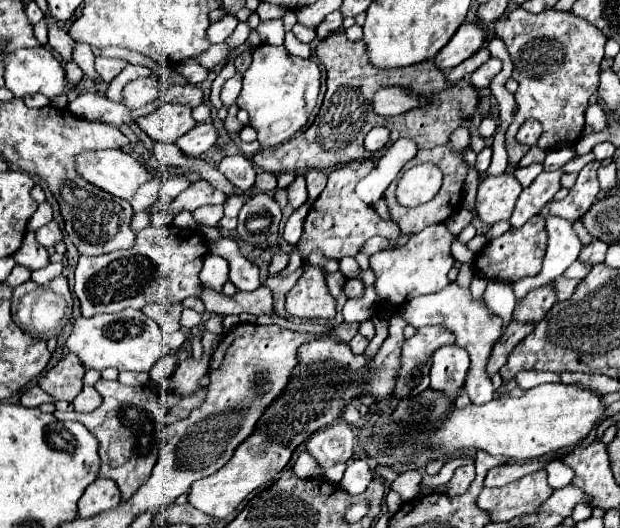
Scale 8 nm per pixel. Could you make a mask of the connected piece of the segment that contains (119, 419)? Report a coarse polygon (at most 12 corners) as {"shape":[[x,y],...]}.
{"shape":[[99,379],[101,407],[55,411],[99,441],[99,477],[129,499],[149,479],[161,425],[205,393],[179,397]]}

